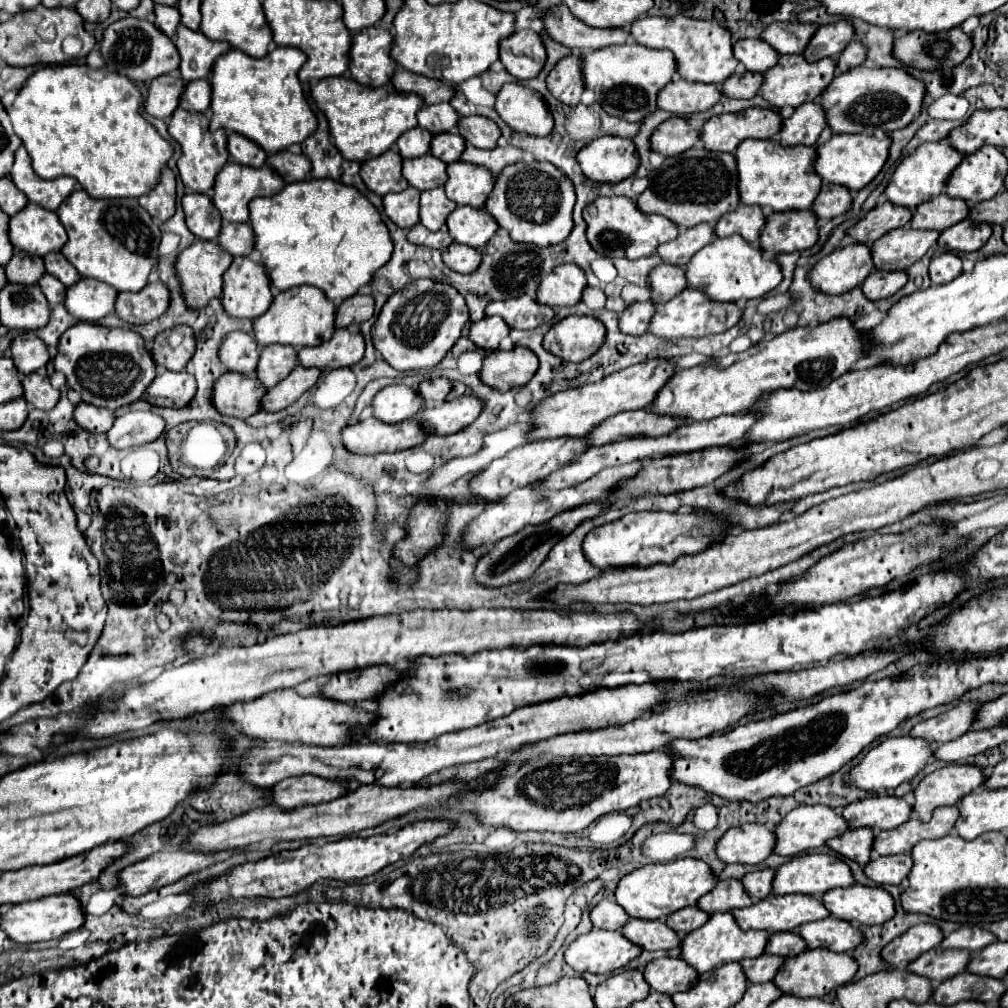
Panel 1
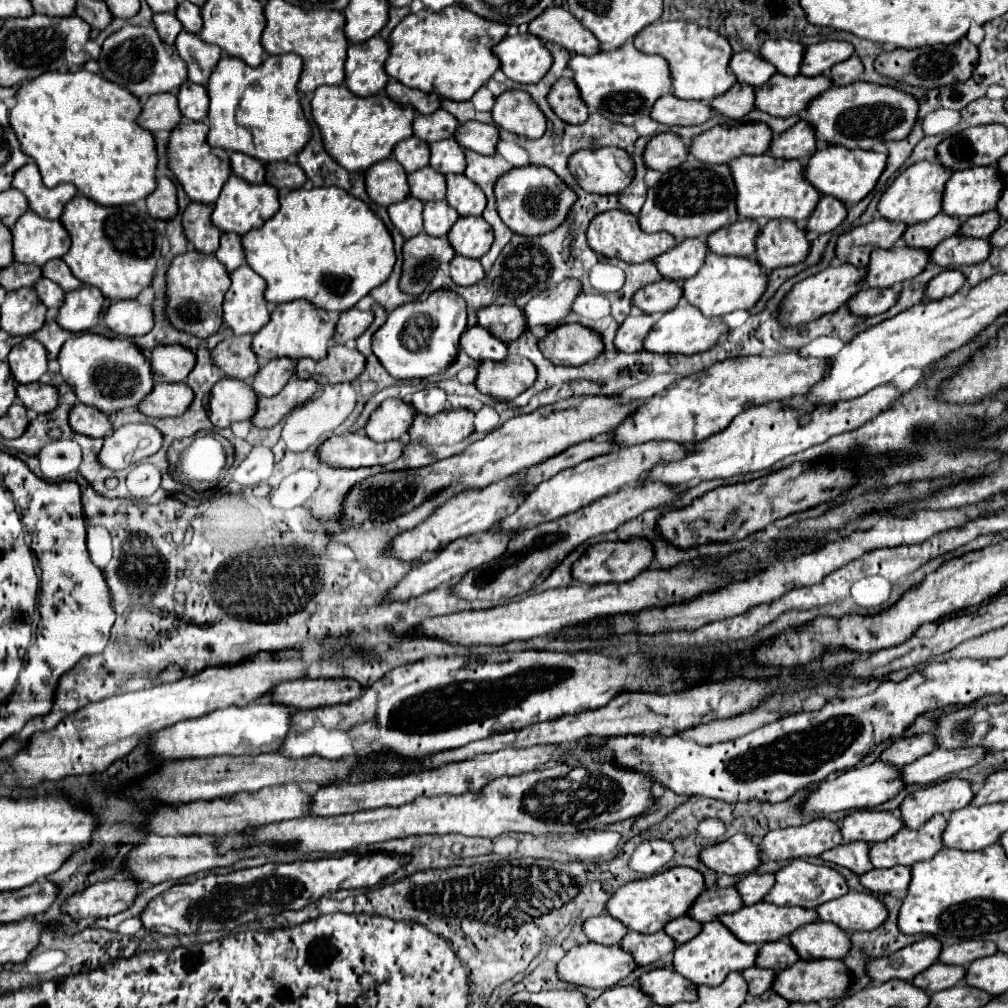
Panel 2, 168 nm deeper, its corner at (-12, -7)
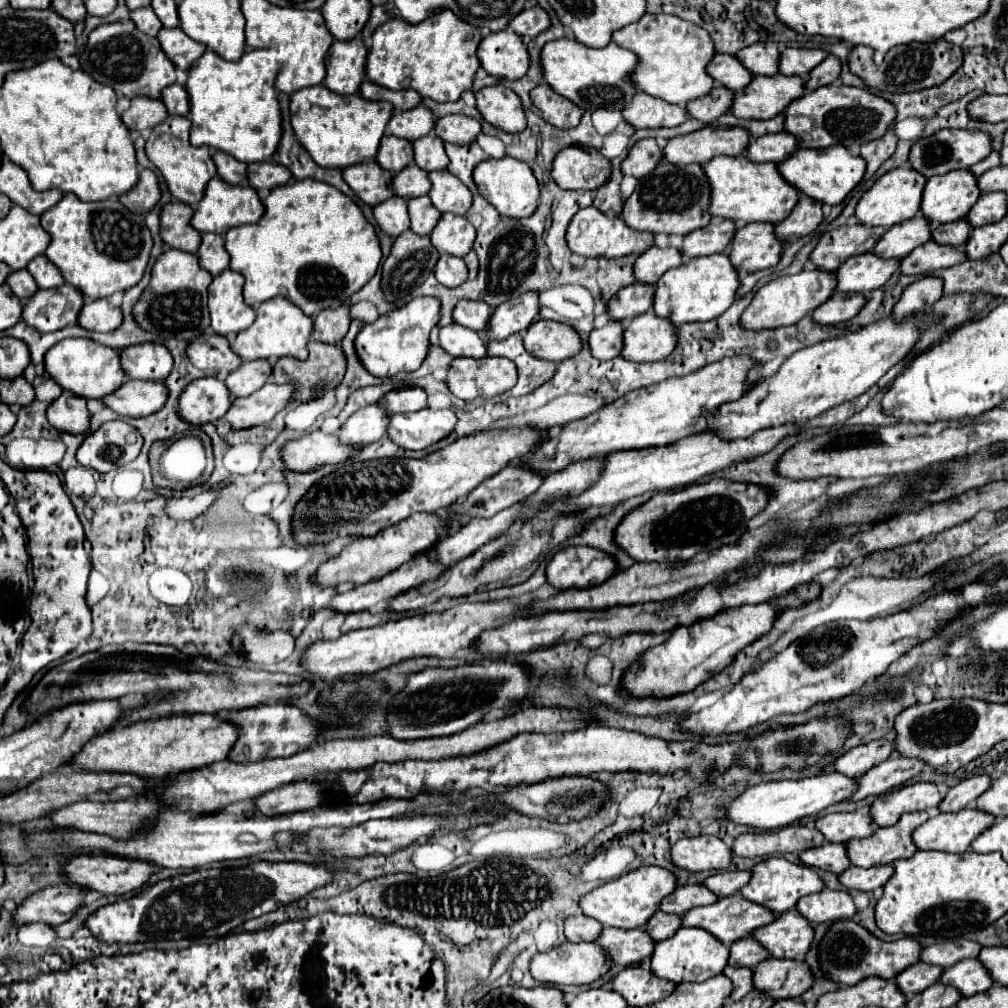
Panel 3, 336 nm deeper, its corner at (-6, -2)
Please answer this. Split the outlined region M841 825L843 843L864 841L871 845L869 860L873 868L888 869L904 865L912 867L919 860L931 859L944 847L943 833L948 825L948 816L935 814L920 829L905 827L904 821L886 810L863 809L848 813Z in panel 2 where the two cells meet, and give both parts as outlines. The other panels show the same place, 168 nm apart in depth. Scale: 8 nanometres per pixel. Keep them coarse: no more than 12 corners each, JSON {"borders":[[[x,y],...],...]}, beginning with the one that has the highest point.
{"borders":[[[886,810],[848,813],[843,843],[892,838],[904,821]],[[948,816],[871,844],[873,868],[912,867],[944,847]]]}

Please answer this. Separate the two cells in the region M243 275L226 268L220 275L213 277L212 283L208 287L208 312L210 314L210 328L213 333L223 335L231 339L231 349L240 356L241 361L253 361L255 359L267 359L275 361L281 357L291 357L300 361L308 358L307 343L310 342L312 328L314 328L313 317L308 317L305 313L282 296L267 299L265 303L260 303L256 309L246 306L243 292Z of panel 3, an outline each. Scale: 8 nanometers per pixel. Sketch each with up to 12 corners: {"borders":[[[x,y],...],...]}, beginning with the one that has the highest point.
{"borders":[[[226,268],[208,287],[213,333],[232,339],[255,321],[243,275]],[[282,296],[231,339],[241,361],[308,358],[313,317]]]}

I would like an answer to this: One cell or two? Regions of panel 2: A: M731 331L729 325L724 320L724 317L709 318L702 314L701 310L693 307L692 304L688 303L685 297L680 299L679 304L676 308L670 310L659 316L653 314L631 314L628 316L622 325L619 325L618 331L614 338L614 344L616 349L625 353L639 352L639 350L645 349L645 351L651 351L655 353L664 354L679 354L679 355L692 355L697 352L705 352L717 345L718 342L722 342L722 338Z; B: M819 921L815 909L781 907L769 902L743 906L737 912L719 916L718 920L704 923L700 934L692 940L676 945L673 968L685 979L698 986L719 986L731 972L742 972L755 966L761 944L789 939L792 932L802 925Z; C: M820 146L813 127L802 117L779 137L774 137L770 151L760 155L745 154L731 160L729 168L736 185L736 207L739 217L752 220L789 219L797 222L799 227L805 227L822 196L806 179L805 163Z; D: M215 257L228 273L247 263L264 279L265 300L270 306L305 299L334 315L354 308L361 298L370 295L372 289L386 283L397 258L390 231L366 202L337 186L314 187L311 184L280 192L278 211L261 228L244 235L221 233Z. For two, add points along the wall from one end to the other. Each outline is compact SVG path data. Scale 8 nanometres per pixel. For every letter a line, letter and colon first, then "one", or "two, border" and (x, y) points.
A: two, border (658, 316), (644, 337), (644, 348)
B: two, border (718, 921), (739, 939), (748, 943), (756, 943), (759, 946)
C: two, border (770, 150), (779, 157), (801, 159), (805, 162)
D: two, border (243, 235), (240, 238), (240, 243), (243, 246), (245, 262)

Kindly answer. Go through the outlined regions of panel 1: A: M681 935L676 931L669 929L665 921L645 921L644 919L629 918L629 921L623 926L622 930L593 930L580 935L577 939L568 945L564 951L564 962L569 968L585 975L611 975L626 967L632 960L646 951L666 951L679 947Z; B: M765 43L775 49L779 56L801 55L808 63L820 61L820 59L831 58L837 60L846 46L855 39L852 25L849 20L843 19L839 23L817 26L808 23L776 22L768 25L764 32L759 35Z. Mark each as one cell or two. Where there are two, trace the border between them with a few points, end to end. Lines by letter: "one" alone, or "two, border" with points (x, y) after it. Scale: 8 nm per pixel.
A: two, border (621, 930), (630, 941), (643, 949)
B: two, border (817, 26), (809, 40), (801, 53)

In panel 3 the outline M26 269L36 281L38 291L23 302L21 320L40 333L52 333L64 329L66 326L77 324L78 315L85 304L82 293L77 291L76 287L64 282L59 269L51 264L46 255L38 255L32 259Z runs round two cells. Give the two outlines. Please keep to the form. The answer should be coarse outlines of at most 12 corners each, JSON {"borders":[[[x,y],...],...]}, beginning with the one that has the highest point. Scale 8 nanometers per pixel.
{"borders":[[[46,255],[32,259],[26,269],[38,290],[65,283]],[[65,282],[25,299],[21,320],[40,333],[77,324],[82,293]]]}

